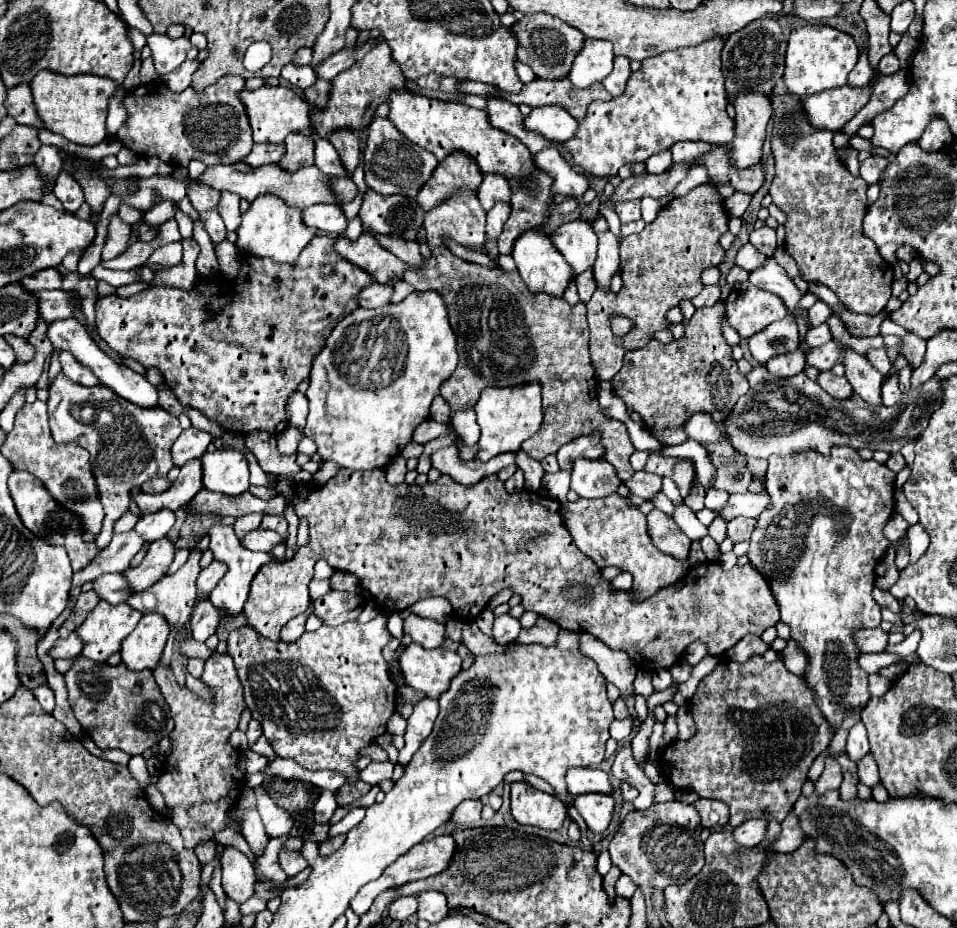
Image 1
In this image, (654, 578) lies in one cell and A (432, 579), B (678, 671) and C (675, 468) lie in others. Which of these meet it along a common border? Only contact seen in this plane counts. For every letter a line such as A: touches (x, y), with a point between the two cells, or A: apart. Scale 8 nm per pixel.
A: touches (574, 540)
B: apart
C: apart

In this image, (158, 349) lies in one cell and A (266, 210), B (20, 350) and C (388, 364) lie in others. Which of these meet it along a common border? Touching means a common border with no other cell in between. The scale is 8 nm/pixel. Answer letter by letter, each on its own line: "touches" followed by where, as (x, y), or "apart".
A: touches (281, 262)
B: apart
C: touches (325, 341)

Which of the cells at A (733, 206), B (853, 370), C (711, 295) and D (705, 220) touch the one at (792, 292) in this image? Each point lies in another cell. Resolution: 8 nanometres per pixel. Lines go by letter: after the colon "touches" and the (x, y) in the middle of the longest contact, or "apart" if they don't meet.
A: apart
B: apart
C: apart
D: apart

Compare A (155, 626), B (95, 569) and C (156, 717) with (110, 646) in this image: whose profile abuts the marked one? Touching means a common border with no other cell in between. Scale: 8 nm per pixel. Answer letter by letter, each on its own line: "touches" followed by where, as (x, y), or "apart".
A: touches (130, 633)
B: apart
C: touches (92, 660)

